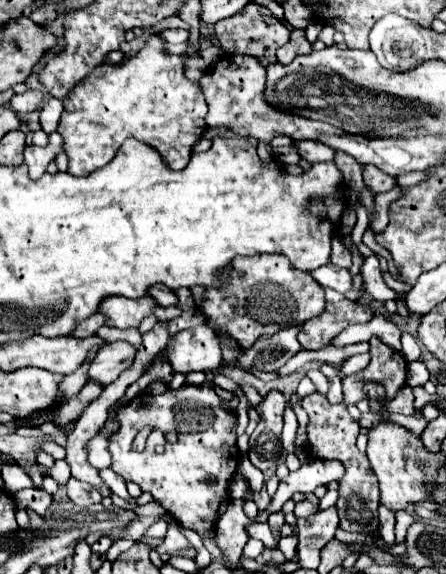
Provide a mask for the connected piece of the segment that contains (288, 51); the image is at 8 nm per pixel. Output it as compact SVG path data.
M296 29L296 31L292 31L290 41L284 47L280 47L280 51L278 51L278 63L280 65L288 65L296 55L304 55L304 53L310 53L310 51L312 51L312 45L308 43L304 31Z

